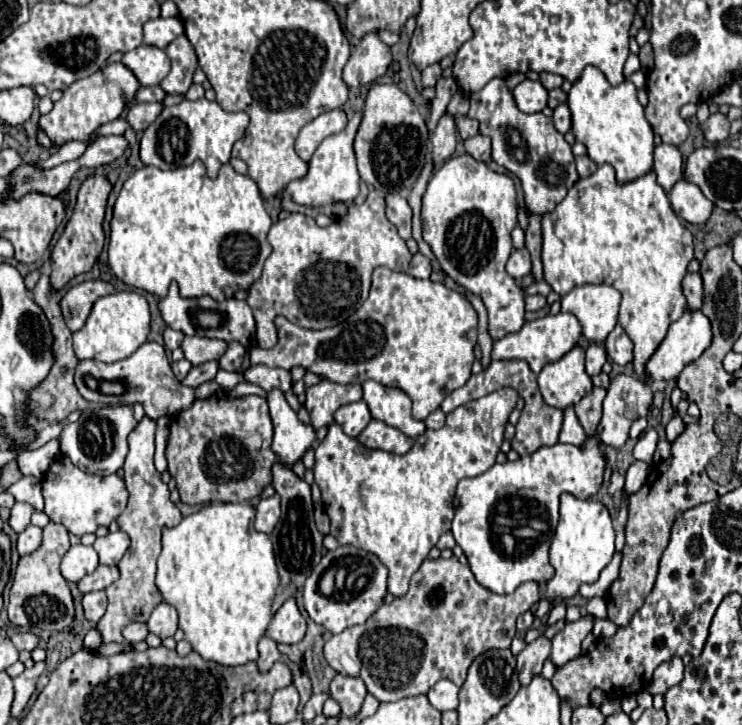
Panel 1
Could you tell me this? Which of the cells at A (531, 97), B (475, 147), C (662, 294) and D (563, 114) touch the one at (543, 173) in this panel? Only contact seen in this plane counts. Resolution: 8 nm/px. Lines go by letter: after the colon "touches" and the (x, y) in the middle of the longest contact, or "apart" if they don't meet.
A: touches (519, 108)
B: touches (490, 143)
C: touches (563, 198)
D: touches (555, 127)

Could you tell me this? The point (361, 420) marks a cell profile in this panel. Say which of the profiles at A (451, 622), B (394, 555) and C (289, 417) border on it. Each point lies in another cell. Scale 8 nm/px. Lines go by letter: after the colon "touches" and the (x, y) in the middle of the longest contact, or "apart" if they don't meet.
A: apart
B: touches (343, 430)
C: apart

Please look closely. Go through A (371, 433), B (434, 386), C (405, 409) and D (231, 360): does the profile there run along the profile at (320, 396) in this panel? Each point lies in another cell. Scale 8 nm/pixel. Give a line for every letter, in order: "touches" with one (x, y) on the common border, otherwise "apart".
A: apart
B: touches (340, 383)
C: touches (362, 391)
D: apart

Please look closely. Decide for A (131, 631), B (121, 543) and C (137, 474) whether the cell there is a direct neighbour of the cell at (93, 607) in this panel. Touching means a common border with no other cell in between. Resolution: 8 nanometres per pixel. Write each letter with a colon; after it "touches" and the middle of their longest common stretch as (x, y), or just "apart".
A: apart
B: apart
C: touches (106, 607)

